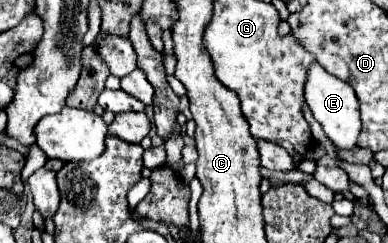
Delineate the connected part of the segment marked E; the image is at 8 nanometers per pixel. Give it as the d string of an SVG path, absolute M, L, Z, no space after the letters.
M318 62L316 64L310 64L308 68L308 74L306 74L306 84L304 84L304 100L306 104L310 106L314 118L322 124L326 136L338 146L338 148L344 148L344 150L350 150L356 146L356 138L360 134L360 110L358 110L358 100L356 100L356 94L354 90L334 78L332 74L328 74Z

